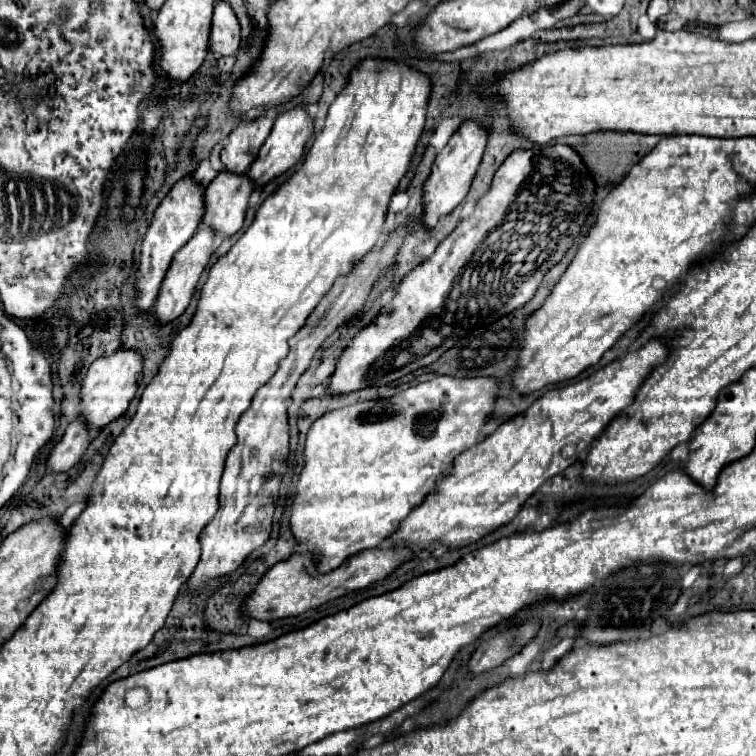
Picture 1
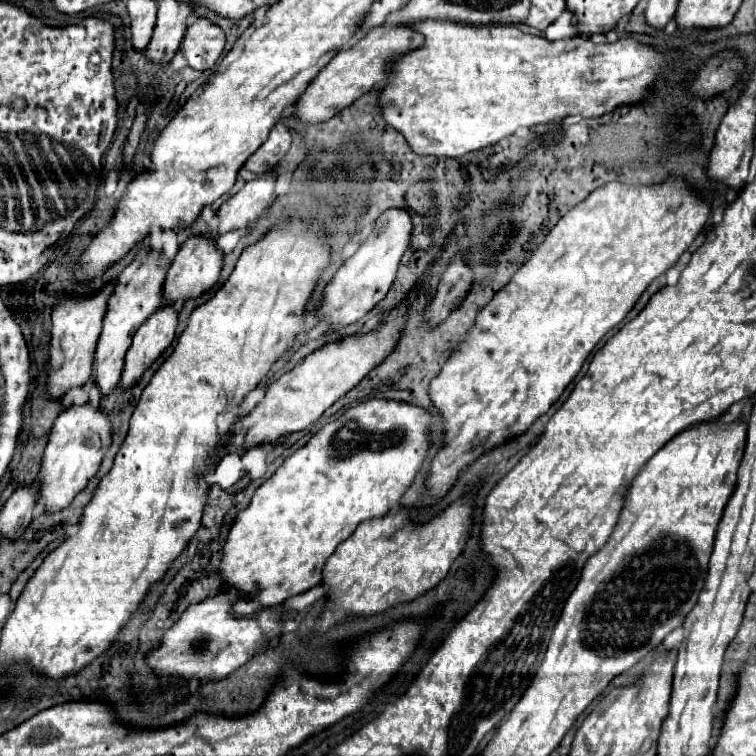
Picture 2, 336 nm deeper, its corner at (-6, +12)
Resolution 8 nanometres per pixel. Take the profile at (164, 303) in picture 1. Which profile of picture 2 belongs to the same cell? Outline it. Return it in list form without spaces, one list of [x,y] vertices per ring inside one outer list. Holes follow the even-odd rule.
[[[164,306],[144,322],[126,354],[126,366],[120,380],[120,390],[130,390],[142,374],[160,358],[160,354],[172,344],[178,324],[178,312],[174,306]]]

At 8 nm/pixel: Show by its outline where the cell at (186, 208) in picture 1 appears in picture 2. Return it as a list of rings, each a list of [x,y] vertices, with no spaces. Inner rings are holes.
[[[138,252],[134,262],[122,270],[114,284],[114,292],[108,298],[108,310],[104,316],[102,334],[98,338],[96,354],[94,354],[94,384],[98,386],[102,396],[108,396],[114,392],[114,388],[120,382],[120,374],[124,368],[124,356],[126,350],[132,344],[132,336],[136,330],[156,312],[162,308],[162,286],[166,276],[166,260],[160,252]]]

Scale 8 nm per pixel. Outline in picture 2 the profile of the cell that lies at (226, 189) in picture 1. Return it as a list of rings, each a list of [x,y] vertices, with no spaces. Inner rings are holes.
[[[190,238],[186,240],[186,244],[180,248],[180,252],[176,254],[166,280],[164,280],[164,306],[168,304],[176,304],[192,300],[192,298],[200,298],[204,292],[208,292],[220,278],[220,270],[222,270],[222,254],[218,252],[218,248],[214,246],[214,242],[206,240],[206,238]]]

